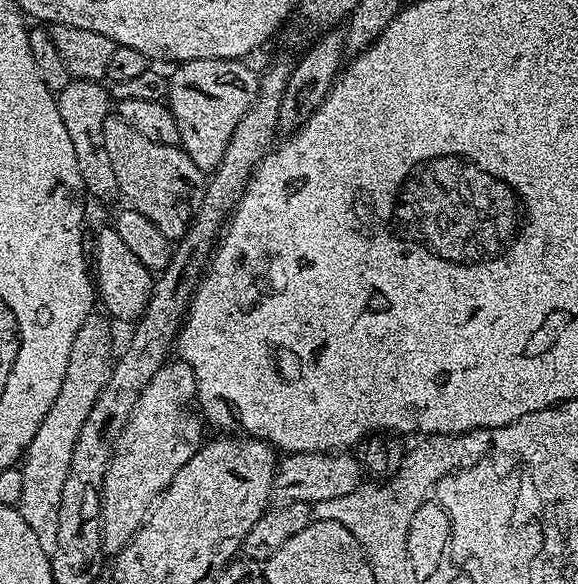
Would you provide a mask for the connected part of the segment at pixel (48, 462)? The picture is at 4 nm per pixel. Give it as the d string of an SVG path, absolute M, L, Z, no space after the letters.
M90 315L82 323L71 347L63 387L59 395L55 395L51 411L47 411L39 431L35 431L35 439L31 439L19 465L23 471L23 495L19 506L21 514L23 519L27 519L27 527L31 527L35 539L39 539L39 547L50 555L55 551L59 536L59 499L63 495L63 482L67 480L67 467L71 467L71 451L75 451L75 439L79 439L83 419L87 419L91 407L95 407L95 399L99 399L107 383L110 368L109 329L97 315Z

